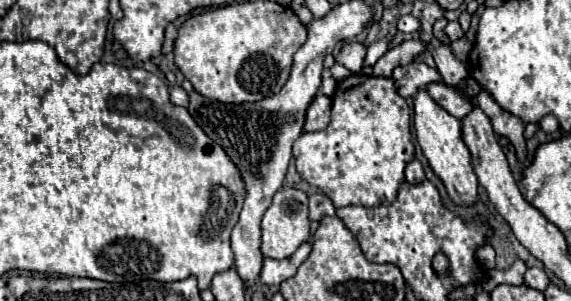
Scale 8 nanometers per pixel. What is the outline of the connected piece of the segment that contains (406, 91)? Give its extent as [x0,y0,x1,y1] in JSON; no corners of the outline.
[392,63,442,99]

